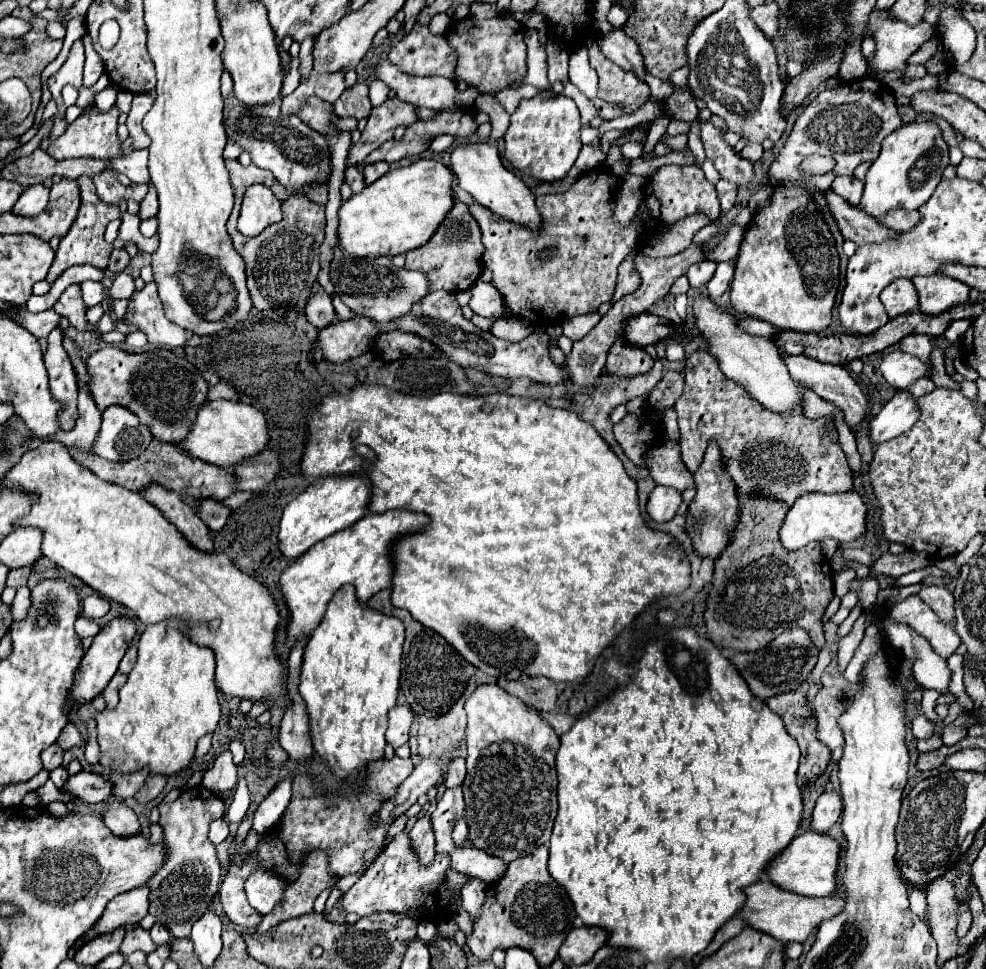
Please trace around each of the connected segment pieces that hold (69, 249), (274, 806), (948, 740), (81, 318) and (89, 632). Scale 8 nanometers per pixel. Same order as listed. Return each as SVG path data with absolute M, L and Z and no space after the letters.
M88 175L78 177L78 187L80 187L80 209L78 209L78 215L76 215L72 227L68 229L68 233L60 241L60 247L56 251L56 259L54 259L54 263L48 271L48 277L46 277L48 283L54 283L72 265L94 265L98 269L106 269L110 253L114 251L114 247L104 241L104 231L112 219L120 219L120 207L104 203L96 195L96 187L92 183L92 177L88 177Z
M288 777L280 781L278 787L260 803L258 811L254 813L254 821L250 829L256 833L268 833L270 829L274 829L274 825L278 825L282 813L290 803L290 795L292 795L292 779Z
M949 724L944 728L942 740L944 745L953 746L967 736L967 729L956 727Z
M70 285L58 299L58 303L54 305L54 311L62 317L66 317L70 321L72 327L76 327L78 331L86 331L88 319L86 319L86 311L88 307L84 305L82 293L80 293L80 285Z
M78 617L76 619L76 625L74 625L76 633L84 639L84 637L94 637L100 633L100 625L88 617Z

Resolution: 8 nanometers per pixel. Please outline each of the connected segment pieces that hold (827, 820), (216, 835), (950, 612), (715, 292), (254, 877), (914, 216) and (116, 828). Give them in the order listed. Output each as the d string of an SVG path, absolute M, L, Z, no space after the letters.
M824 791L816 801L810 829L816 833L826 833L842 815L842 797L836 791Z
M216 819L212 825L210 825L210 841L214 845L220 845L222 841L226 841L230 835L230 829L228 829L228 823L226 819Z
M928 585L918 595L922 597L924 603L932 605L932 611L940 617L942 623L946 623L946 625L954 623L954 597L946 587Z
M718 263L718 269L716 269L714 277L706 285L708 295L712 299L718 299L728 289L728 285L732 281L732 273L734 273L734 265L730 265L730 263Z
M254 871L246 881L246 897L258 913L266 915L280 901L284 887L282 877L274 871Z
M894 209L892 213L884 215L882 219L878 219L884 227L894 229L894 231L908 231L914 229L920 223L920 213L918 211L908 211L908 209Z
M112 801L104 811L102 819L104 819L104 825L118 837L130 837L140 833L140 823L136 813L130 807L126 807L126 803L122 801Z

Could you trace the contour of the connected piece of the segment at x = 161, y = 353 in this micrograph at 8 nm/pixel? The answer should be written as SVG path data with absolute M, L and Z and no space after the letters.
M104 347L100 351L94 351L86 359L86 365L88 365L88 375L90 375L88 389L100 411L104 411L110 405L122 405L128 411L132 411L144 425L148 425L156 439L166 441L166 443L178 443L188 435L188 429L192 421L196 419L200 405L206 401L208 383L202 379L200 371L190 361L174 355L168 349L152 349L146 353L126 353L116 347Z

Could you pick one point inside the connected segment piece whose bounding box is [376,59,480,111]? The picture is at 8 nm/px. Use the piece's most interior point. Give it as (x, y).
(433, 92)

